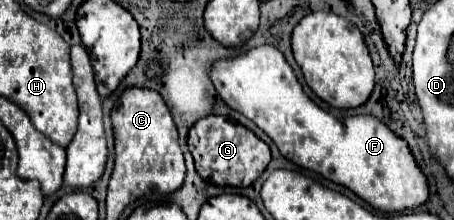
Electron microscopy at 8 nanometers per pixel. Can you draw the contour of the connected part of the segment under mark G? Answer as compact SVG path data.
M208 115L196 121L188 133L188 149L194 157L198 175L214 185L232 185L232 187L248 187L252 185L266 165L270 163L270 149L268 145L258 139L252 131L248 131L240 123L232 123L220 115Z

